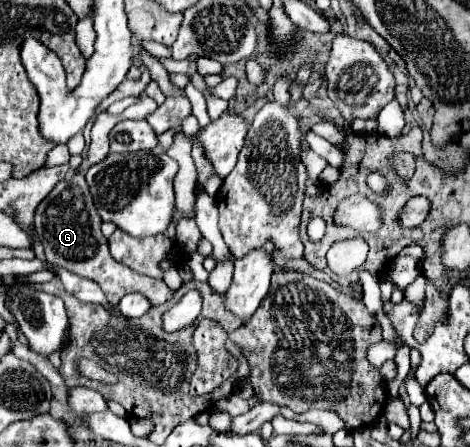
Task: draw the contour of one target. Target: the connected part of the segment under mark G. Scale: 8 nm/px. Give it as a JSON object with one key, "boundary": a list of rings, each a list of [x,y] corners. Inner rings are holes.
{"boundary":[[[82,173],[72,175],[72,179],[68,179],[68,181],[60,181],[54,187],[54,191],[50,191],[50,195],[38,205],[36,215],[34,215],[34,231],[44,245],[46,259],[80,277],[96,281],[102,287],[106,299],[114,307],[118,305],[122,295],[126,295],[130,291],[142,291],[150,299],[152,305],[162,305],[162,303],[170,301],[174,291],[162,279],[154,279],[154,277],[136,273],[130,267],[126,267],[124,263],[118,263],[110,255],[108,243],[106,243],[106,237],[102,235],[100,225],[102,225],[102,219],[96,211],[96,205],[92,201],[92,195],[88,191],[88,185],[86,185]]]}

